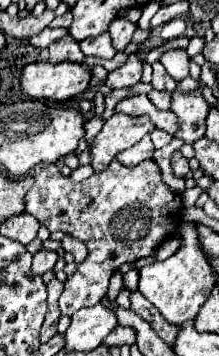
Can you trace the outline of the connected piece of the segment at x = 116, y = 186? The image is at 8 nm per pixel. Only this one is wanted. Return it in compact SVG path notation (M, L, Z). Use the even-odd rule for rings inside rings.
M113 160L103 172L95 172L79 184L63 176L55 164L37 164L37 168L33 168L33 178L35 184L25 196L25 210L47 226L50 233L60 230L85 242L89 248L87 260L79 264L77 272L65 282L65 290L59 298L63 316L73 316L79 308L99 304L107 292L109 276L121 264L151 256L181 224L182 201L163 182L161 168L153 160L145 160L137 166L125 166ZM115 216L117 234L111 228Z

